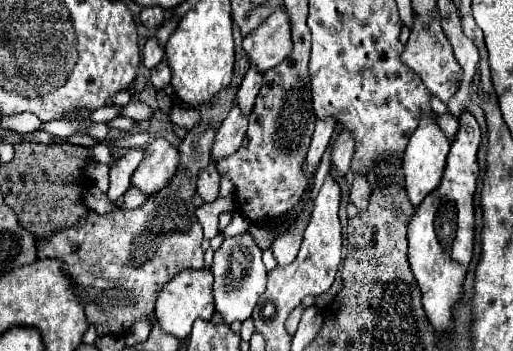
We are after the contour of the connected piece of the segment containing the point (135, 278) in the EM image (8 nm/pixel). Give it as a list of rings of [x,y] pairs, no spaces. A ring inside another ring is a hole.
[[[233,23],[235,37],[235,75],[231,85],[215,95],[211,103],[199,107],[203,119],[193,131],[185,135],[179,145],[179,167],[171,181],[151,195],[141,207],[133,211],[115,211],[99,215],[89,211],[77,225],[59,229],[51,237],[37,239],[37,257],[53,257],[61,263],[63,273],[71,279],[75,293],[81,297],[87,323],[97,329],[97,335],[127,335],[131,323],[149,315],[155,307],[157,293],[167,281],[171,281],[183,269],[203,269],[203,227],[197,221],[195,205],[191,201],[195,193],[199,169],[211,163],[209,147],[219,123],[225,119],[235,103],[235,93],[249,71],[249,61],[241,47],[243,35]]]

